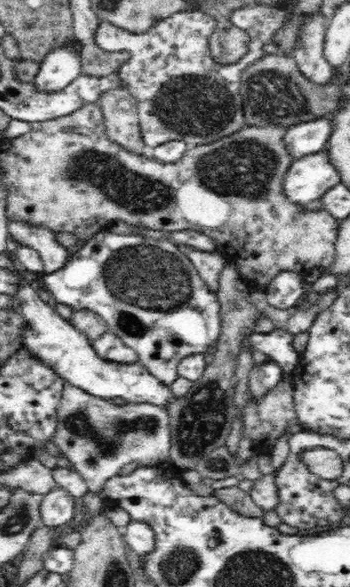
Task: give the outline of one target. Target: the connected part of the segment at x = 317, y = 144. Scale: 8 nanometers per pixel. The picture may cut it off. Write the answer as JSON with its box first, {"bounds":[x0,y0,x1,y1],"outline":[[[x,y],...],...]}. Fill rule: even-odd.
{"bounds":[282,117,330,160],"outline":[[[326,117],[313,122],[290,126],[282,135],[282,146],[290,160],[305,158],[323,151],[327,136],[330,135],[330,122]]]}

